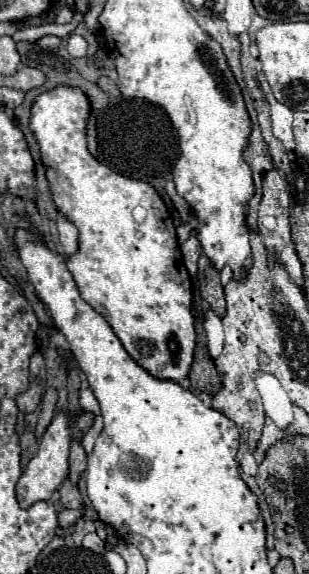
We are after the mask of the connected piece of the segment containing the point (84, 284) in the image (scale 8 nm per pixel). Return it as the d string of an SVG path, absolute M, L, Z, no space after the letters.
M58 86L36 98L30 118L30 128L40 144L40 156L46 168L54 204L80 230L78 252L66 256L68 268L78 284L82 300L88 302L110 324L134 362L158 380L172 380L180 384L188 378L190 372L196 346L196 330L192 318L192 284L182 262L172 218L154 186L104 168L88 152L88 114L90 102L80 88Z

